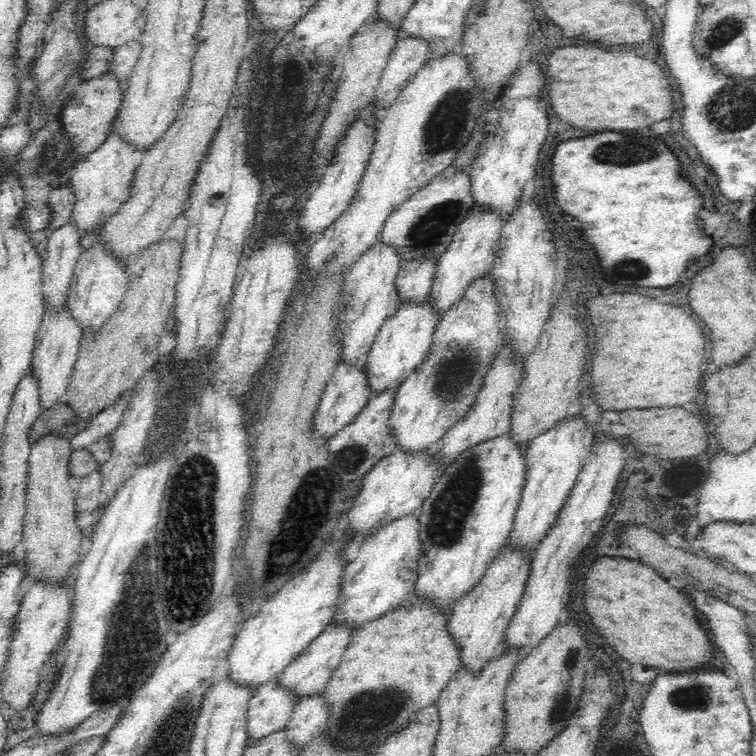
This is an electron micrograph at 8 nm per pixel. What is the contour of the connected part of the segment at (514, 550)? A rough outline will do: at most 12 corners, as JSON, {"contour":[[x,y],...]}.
{"contour":[[504,543],[452,606],[462,665],[501,649],[535,548]]}

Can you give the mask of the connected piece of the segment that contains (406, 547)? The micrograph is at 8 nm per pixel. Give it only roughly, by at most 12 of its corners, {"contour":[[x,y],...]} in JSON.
{"contour":[[420,521],[379,524],[354,548],[332,621],[362,623],[414,590]]}

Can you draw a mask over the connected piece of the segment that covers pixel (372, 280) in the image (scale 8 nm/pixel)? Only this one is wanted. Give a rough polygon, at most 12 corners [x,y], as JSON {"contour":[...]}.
{"contour":[[379,238],[346,276],[341,358],[367,355],[400,299],[403,257]]}

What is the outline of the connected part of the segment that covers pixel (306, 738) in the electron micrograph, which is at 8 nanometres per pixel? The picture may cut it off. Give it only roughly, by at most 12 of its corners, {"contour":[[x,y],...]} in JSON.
{"contour":[[323,690],[299,698],[286,724],[304,748],[326,732],[330,701]]}

